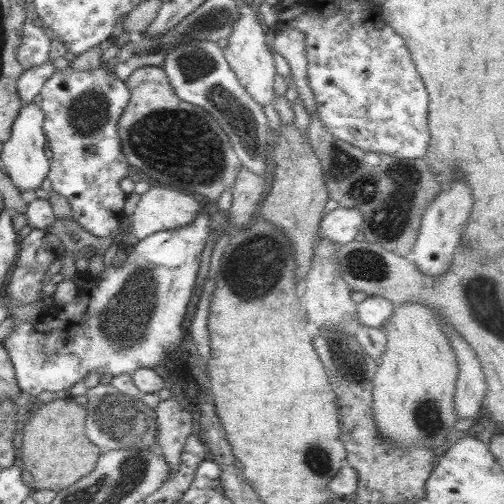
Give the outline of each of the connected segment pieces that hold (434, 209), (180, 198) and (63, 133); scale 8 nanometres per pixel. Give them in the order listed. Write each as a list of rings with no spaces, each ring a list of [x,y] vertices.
[[[456,180],[450,190],[440,190],[434,204],[426,207],[422,213],[417,239],[412,250],[412,262],[417,264],[420,272],[437,277],[451,267],[454,252],[457,251],[460,238],[464,234],[468,216],[472,210],[472,196],[464,182]]]
[[[151,186],[140,196],[130,216],[129,231],[143,239],[160,231],[180,228],[193,223],[200,209],[192,194],[166,186]]]
[[[69,66],[66,70],[56,71],[32,101],[44,113],[43,131],[53,152],[47,177],[53,190],[68,202],[74,221],[90,234],[102,238],[111,238],[120,226],[127,194],[120,189],[119,182],[134,169],[123,153],[117,131],[118,119],[130,95],[125,81],[120,80],[110,68],[98,66],[88,71],[78,71]]]

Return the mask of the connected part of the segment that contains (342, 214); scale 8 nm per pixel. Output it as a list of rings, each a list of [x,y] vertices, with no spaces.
[[[338,207],[321,218],[319,234],[335,245],[352,242],[363,229],[363,218],[359,210]]]

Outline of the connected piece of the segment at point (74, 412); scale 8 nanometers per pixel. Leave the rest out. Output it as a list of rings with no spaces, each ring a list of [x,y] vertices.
[[[70,397],[42,404],[30,418],[24,426],[22,460],[18,463],[34,478],[33,490],[58,492],[94,471],[101,452],[88,440],[85,421],[86,410]]]

